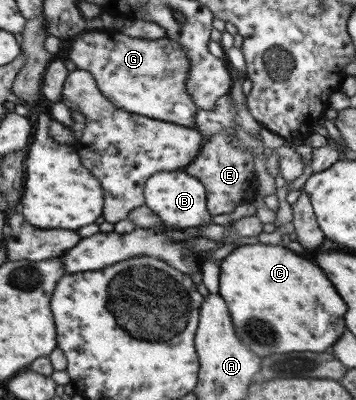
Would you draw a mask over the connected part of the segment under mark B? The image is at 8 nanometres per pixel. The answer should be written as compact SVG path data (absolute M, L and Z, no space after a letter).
M185 170L155 172L144 187L145 204L157 214L163 224L160 229L170 226L172 229L200 228L212 223L212 215L207 211L207 190L194 176Z

